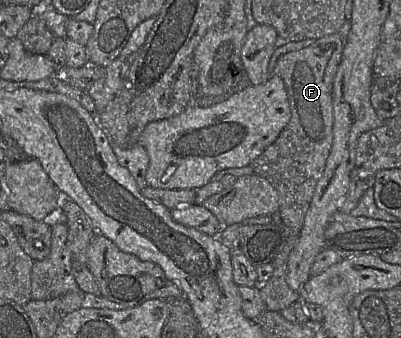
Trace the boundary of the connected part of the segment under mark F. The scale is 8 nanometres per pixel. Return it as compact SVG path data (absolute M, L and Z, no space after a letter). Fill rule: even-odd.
M337 33L330 34L316 39L309 47L282 55L278 59L273 71L273 74L279 76L284 82L290 105L291 117L277 139L269 145L260 156L250 163L254 173L268 180L276 189L279 196L278 213L280 213L283 224L288 230L288 237L284 246L272 261L274 267L272 276L266 283L259 284L260 295L267 310L270 311L281 312L283 309L301 299L299 293L293 291L287 284L287 263L289 254L299 237L316 185L323 175L326 161L332 148L334 123L332 85L342 57L342 49L343 46L340 36Z

